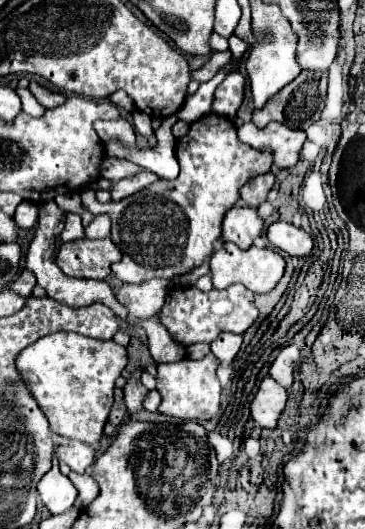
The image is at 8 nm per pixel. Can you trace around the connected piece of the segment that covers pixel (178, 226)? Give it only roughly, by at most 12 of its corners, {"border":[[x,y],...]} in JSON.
{"border":[[216,113],[176,141],[180,175],[102,205],[122,283],[212,255],[226,209],[272,157]]}

